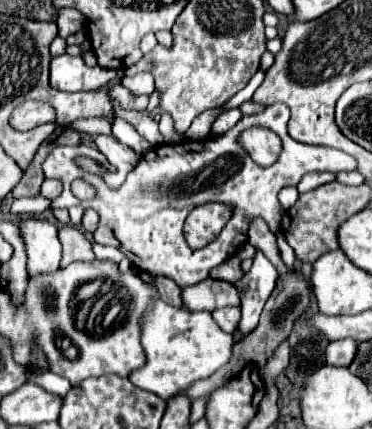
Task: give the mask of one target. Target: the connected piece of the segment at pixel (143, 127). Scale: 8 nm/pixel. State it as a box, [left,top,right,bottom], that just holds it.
[111,100,163,145]

